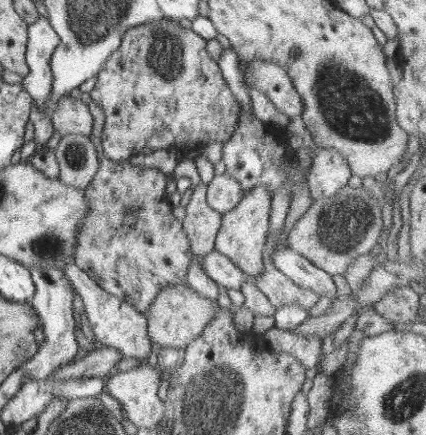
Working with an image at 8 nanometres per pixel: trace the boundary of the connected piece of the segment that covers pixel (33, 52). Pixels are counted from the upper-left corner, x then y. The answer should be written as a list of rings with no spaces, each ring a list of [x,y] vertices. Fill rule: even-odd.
[[[42,16],[28,26],[28,38],[26,58],[30,69],[23,77],[22,86],[33,98],[32,104],[39,108],[39,112],[44,113],[45,104],[53,91],[51,57],[61,40],[49,25],[48,19]]]

